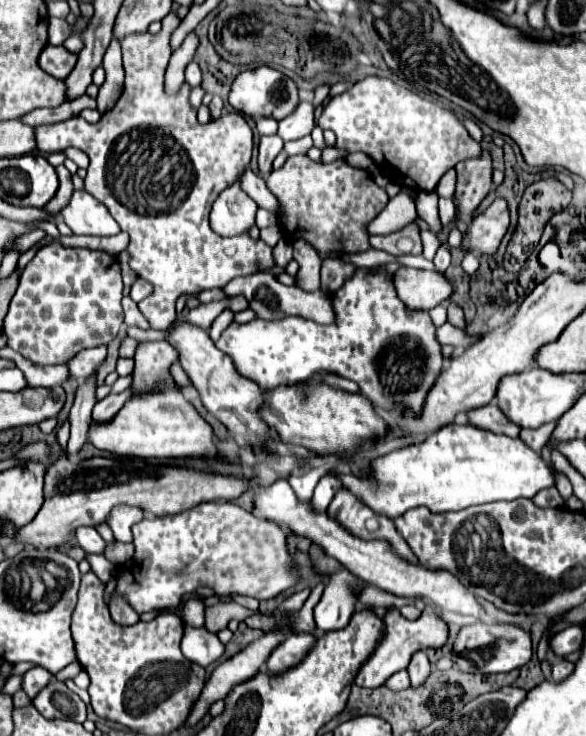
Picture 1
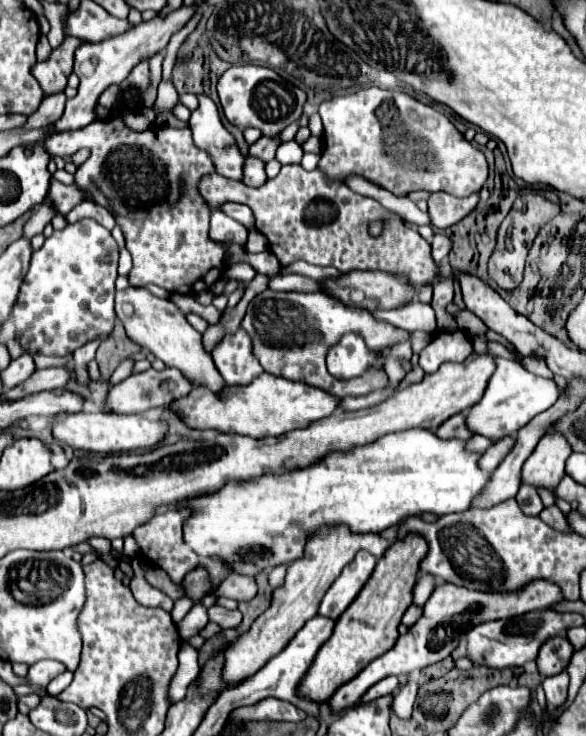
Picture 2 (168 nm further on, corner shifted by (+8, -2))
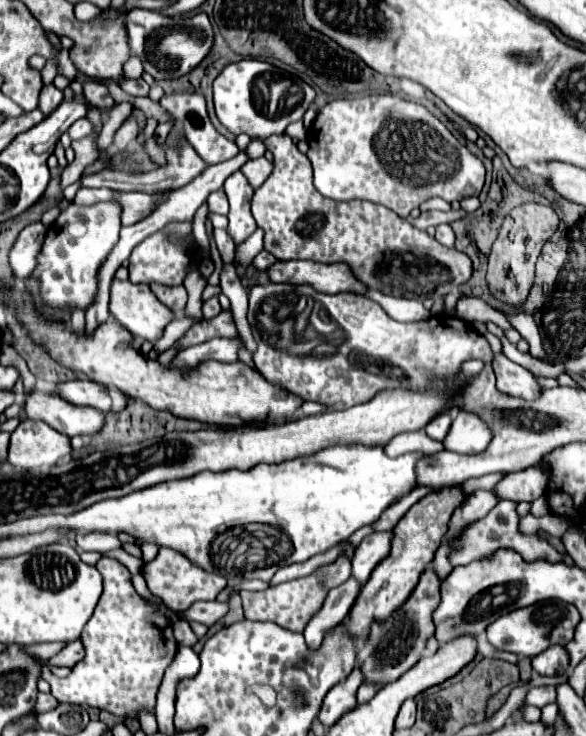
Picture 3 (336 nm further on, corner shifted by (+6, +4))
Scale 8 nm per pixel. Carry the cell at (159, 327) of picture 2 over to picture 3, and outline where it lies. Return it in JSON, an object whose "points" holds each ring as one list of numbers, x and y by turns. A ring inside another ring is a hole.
{"points":[[116,277,112,279,112,285,110,285,110,313,132,335,138,335,146,341,160,339,164,333,164,327,174,319,174,313,158,301,158,297,152,293,152,289,146,283,136,285,136,283,130,283,128,279,120,281]]}

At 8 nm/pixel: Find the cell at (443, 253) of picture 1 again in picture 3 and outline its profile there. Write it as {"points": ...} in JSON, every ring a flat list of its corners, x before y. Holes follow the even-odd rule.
{"points":[[438,225,436,227,436,241,444,247,454,247,454,231,450,225]]}

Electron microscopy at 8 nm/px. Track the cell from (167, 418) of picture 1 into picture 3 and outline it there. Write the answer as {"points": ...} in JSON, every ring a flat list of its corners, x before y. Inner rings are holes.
{"points":[[30,391,26,395,24,411,28,419,40,419,68,437,90,437,104,425,104,413,98,409,70,405,70,401,62,401,62,397,52,391]]}

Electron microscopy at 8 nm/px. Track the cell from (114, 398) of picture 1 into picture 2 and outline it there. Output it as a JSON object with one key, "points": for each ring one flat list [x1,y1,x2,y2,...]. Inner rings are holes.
{"points":[[166,367,164,371,156,371,156,369,148,369,136,375,130,375,128,379,124,379,122,383,114,385,106,399,104,399,104,411,112,411,112,413,142,413,154,407,170,407,170,403,186,397,190,391,194,389,194,385,174,367]]}

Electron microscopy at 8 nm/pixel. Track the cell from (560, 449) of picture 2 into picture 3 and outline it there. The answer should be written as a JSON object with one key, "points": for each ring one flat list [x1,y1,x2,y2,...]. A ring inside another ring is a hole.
{"points":[[534,465,518,473,508,473,496,487,494,493,498,493,498,499,508,499,514,503,528,501,532,503,540,495,546,493,548,485,548,473,544,473,542,467]]}

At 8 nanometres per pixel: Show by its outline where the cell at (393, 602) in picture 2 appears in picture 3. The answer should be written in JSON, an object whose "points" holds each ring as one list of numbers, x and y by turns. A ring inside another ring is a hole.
{"points":[[460,485,436,489,436,491,428,493,424,499,420,499,416,505,412,505,410,511,398,521,398,525,394,527,390,555,372,571,368,583,362,587,358,601,354,603,352,611,350,611,350,619,346,621,346,627,354,637,364,639,368,635,374,619,384,621,408,599,414,585,418,583,420,573,434,559,434,553,440,547,442,537,448,531,448,521,450,521,454,509,462,503,462,499,466,499,466,493,462,491]]}

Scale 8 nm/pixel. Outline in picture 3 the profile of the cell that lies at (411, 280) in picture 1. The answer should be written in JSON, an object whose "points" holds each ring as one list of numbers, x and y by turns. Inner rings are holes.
{"points":[[276,261,266,269,270,283,310,285,322,293,364,293,364,285,352,277,352,271,344,263,324,265,314,261]]}

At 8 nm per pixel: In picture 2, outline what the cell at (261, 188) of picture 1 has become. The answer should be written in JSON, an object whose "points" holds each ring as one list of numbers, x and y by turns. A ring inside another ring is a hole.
{"points":[[198,95,198,101,200,101,198,109,192,111,190,117,194,143,212,155,216,171,220,175,242,181,244,157,240,155,234,137,222,125,216,103,206,95]]}

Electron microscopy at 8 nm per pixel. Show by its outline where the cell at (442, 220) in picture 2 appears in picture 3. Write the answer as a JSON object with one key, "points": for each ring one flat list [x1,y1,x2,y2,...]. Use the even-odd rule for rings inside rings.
{"points":[[460,209,460,211,450,211,450,213,442,213,442,211,426,211,426,213,420,213,420,217,412,219,412,225,416,229,422,229,426,231,428,227,436,227,436,225,442,225,442,223,452,223,460,217,464,217,466,213]]}

